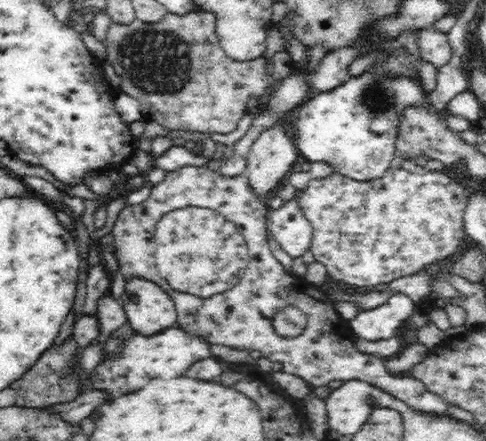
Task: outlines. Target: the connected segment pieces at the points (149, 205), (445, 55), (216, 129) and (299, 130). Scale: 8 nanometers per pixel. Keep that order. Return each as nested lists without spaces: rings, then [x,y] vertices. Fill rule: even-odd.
[[[183,166],[180,170],[168,171],[164,176],[164,180],[152,187],[146,200],[139,204],[126,205],[120,211],[119,218],[114,222],[111,230],[115,250],[113,253],[117,258],[119,271],[126,280],[138,275],[138,277],[158,283],[171,296],[178,311],[178,327],[190,336],[198,336],[210,345],[222,344],[222,346],[230,346],[230,348],[236,348],[236,350],[258,350],[263,358],[270,360],[272,363],[280,362],[283,372],[304,378],[313,388],[349,380],[361,380],[399,398],[402,402],[408,404],[412,410],[420,414],[431,414],[431,416],[437,416],[437,418],[442,418],[442,416],[451,417],[450,406],[446,401],[442,400],[437,394],[428,392],[419,380],[414,379],[409,374],[395,376],[386,370],[385,360],[360,353],[355,347],[356,336],[350,329],[348,321],[338,314],[335,308],[336,303],[326,291],[306,281],[306,279],[294,276],[291,272],[286,272],[286,268],[280,264],[280,260],[274,256],[268,245],[267,214],[269,211],[270,208],[266,206],[266,196],[262,197],[254,191],[254,187],[250,185],[246,174],[236,176],[236,178],[228,178],[219,176],[217,172],[205,166]],[[189,206],[209,208],[222,213],[222,216],[225,216],[237,226],[247,244],[249,259],[240,282],[234,284],[230,290],[226,290],[221,294],[214,294],[210,298],[200,298],[194,294],[175,290],[166,278],[160,275],[156,266],[154,253],[156,248],[155,232],[158,222],[168,212]],[[286,306],[299,308],[306,314],[308,319],[304,332],[295,338],[279,336],[273,326],[273,318],[276,312]]]
[[[422,28],[418,38],[418,47],[420,47],[421,58],[424,61],[431,62],[434,67],[444,66],[451,59],[451,46],[447,34],[436,30],[435,28]]]
[[[192,10],[186,14],[166,13],[162,20],[147,23],[134,19],[130,24],[110,23],[104,43],[105,62],[110,63],[120,78],[119,91],[138,100],[144,121],[156,122],[170,130],[189,130],[209,134],[232,134],[250,100],[270,95],[277,82],[268,72],[268,58],[260,55],[252,60],[232,59],[220,45],[216,33],[216,13]]]
[[[365,71],[360,74],[360,76],[354,76],[352,78],[348,78],[344,80],[344,84],[340,84],[337,90],[330,92],[326,95],[319,95],[314,97],[309,97],[305,102],[300,104],[293,114],[294,124],[295,124],[295,139],[293,140],[296,143],[296,147],[298,147],[299,154],[301,157],[304,157],[307,161],[311,163],[319,163],[324,162],[333,170],[334,173],[340,173],[342,176],[349,178],[350,180],[364,182],[364,181],[372,181],[376,178],[382,178],[386,171],[389,169],[391,162],[395,158],[395,126],[397,125],[397,118],[401,113],[401,110],[408,105],[421,105],[422,103],[427,103],[429,100],[429,96],[425,94],[422,86],[419,81],[412,78],[388,78],[388,80],[383,80],[383,78],[379,78],[379,76],[375,76],[373,72]]]

